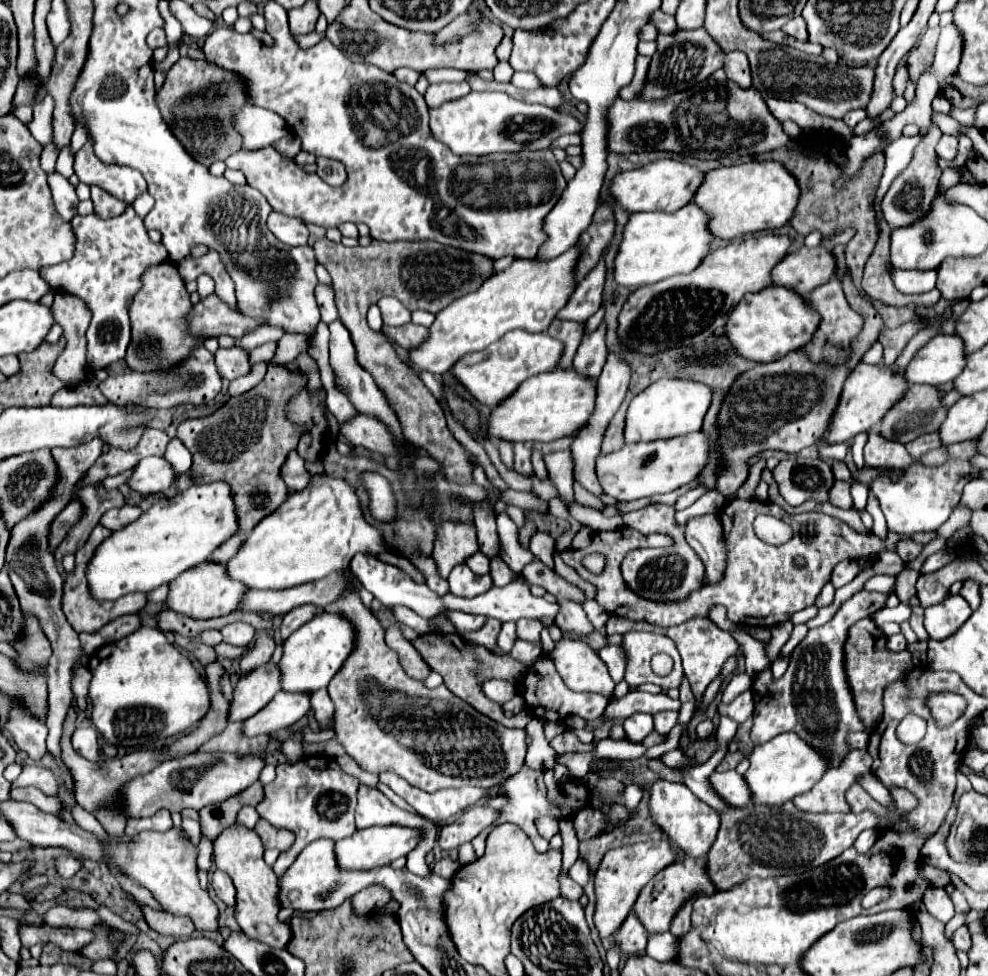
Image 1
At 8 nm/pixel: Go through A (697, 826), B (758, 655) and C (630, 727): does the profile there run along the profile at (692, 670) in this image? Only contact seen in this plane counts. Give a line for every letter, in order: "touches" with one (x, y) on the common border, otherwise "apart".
A: apart
B: touches (736, 641)
C: apart

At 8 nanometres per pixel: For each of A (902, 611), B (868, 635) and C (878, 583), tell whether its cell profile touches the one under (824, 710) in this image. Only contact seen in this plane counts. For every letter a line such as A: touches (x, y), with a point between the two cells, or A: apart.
A: touches (878, 609)
B: touches (846, 672)
C: touches (875, 591)

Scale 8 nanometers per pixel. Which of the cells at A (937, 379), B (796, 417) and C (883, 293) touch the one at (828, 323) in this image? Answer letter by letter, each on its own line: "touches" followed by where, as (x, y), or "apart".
A: apart
B: touches (850, 343)
C: apart

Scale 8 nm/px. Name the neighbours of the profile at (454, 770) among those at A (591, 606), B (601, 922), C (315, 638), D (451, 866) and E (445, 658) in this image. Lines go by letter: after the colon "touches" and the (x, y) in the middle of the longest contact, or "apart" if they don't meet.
A: apart
B: apart
C: touches (355, 640)
D: apart
E: touches (478, 711)

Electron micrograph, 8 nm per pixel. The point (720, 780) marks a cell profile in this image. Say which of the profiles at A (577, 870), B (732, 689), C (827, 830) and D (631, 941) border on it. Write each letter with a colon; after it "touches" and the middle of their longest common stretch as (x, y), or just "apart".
A: apart
B: apart
C: touches (722, 797)
D: apart

